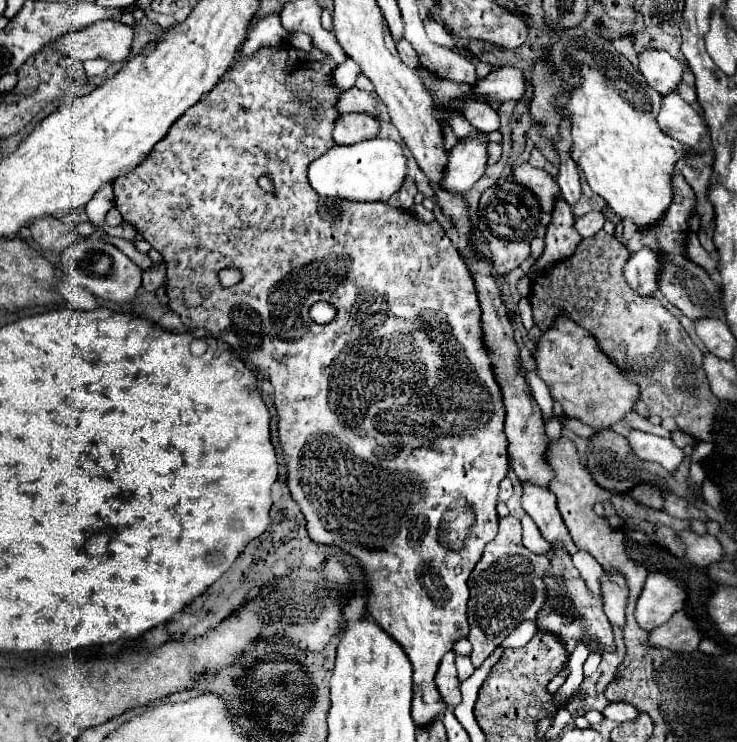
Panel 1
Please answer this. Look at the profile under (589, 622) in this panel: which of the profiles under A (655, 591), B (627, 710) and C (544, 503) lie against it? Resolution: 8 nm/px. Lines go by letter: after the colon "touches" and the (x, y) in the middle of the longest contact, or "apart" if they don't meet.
A: apart
B: apart
C: touches (563, 549)

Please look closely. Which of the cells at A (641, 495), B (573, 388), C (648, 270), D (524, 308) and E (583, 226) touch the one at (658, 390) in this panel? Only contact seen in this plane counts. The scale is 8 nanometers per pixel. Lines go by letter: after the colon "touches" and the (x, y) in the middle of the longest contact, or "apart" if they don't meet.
A: apart
B: touches (601, 350)
C: touches (630, 284)
D: touches (531, 310)
E: touches (593, 235)

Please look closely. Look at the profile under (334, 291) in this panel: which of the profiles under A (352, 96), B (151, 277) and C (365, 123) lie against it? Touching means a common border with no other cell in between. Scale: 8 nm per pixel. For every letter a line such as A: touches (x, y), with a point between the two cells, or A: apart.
A: touches (337, 103)
B: touches (165, 276)
C: touches (333, 129)

